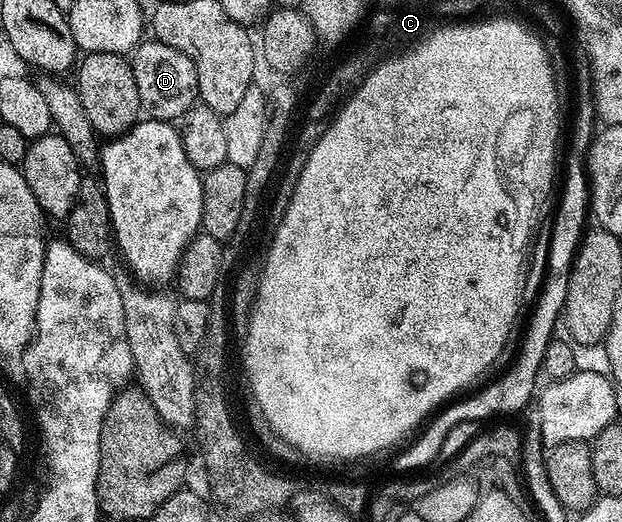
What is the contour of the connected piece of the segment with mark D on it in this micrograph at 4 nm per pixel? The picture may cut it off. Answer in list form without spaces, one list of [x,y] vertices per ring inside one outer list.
[[[142,41],[131,55],[141,110],[148,118],[177,121],[198,102],[197,74],[191,57],[166,43]]]

